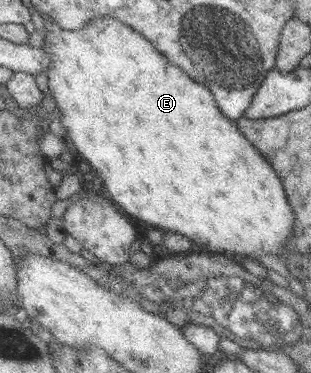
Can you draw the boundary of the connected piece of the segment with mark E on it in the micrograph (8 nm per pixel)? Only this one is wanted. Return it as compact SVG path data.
M110 16L97 17L91 20L89 23L85 23L83 27L77 30L63 28L57 22L57 20L51 18L45 22L45 28L46 37L44 40L44 49L45 52L51 57L51 61L53 61L53 68L51 68L49 72L46 72L46 76L48 78L48 86L51 90L51 95L57 101L58 108L62 113L61 122L67 130L67 143L70 144L72 150L76 151L76 154L79 154L79 156L88 162L91 171L97 174L98 181L101 182L101 186L105 187L107 194L109 194L109 198L111 198L111 201L113 204L115 204L115 206L118 206L121 211L124 210L127 215L142 220L152 227L157 227L158 229L163 229L172 233L181 234L181 236L185 236L185 238L188 238L195 245L195 249L198 252L220 252L221 254L233 256L234 258L238 258L239 256L253 259L253 255L259 252L259 250L262 250L263 252L267 252L267 254L275 254L279 256L281 260L285 258L283 256L284 244L288 239L288 234L290 233L294 217L293 211L291 211L291 208L289 205L287 205L287 199L282 187L282 182L279 180L279 177L275 174L275 171L272 169L272 166L268 163L266 158L261 156L261 153L257 152L257 149L252 145L252 143L250 143L249 140L247 140L246 137L241 134L241 131L236 127L234 121L230 121L228 118L225 118L225 116L222 115L222 112L219 110L219 108L217 108L213 95L208 88L205 88L205 86L199 84L198 82L193 82L193 80L191 80L191 78L189 78L185 72L182 72L179 68L174 67L173 64L169 64L169 62L165 60L165 56L163 56L141 33L135 32L128 24L123 24L116 18Z

